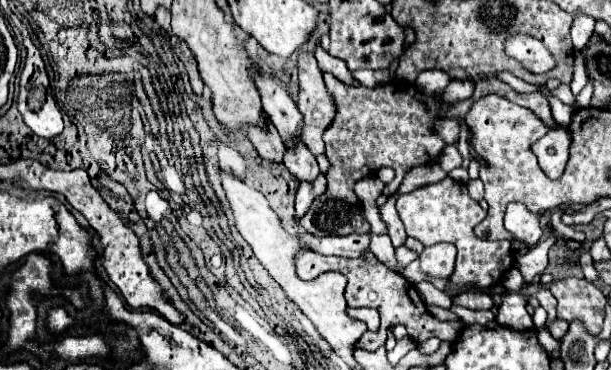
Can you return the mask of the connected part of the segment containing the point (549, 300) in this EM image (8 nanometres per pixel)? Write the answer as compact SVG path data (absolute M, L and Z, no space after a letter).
M544 288L537 292L536 298L539 301L540 306L543 307L548 314L546 322L547 327L557 318L557 301L550 290Z

